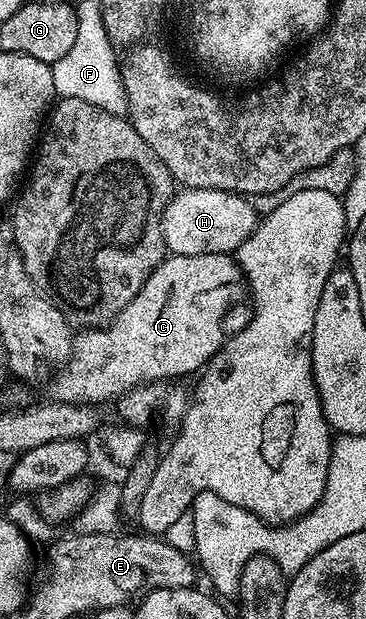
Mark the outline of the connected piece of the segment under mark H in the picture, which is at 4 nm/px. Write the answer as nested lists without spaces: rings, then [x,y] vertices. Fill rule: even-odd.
[[[184,187],[173,194],[172,200],[166,205],[162,217],[162,233],[165,248],[174,255],[205,255],[206,253],[222,253],[227,255],[235,252],[237,247],[254,233],[258,222],[258,212],[245,196],[236,195],[233,191],[218,189],[202,189],[201,187]]]

